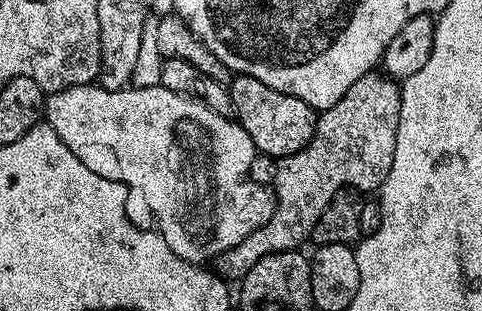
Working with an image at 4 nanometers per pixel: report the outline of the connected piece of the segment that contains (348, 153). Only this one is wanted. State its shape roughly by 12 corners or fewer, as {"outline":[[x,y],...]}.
{"outline":[[367,72],[297,154],[256,155],[275,213],[222,252],[228,281],[311,240],[338,192],[393,166],[400,85]]}

